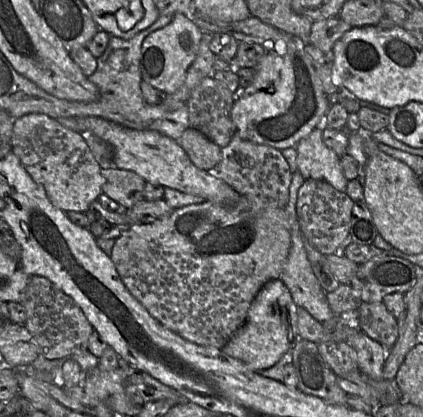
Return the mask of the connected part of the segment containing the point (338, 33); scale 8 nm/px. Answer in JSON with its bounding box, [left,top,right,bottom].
[309,16,353,60]

